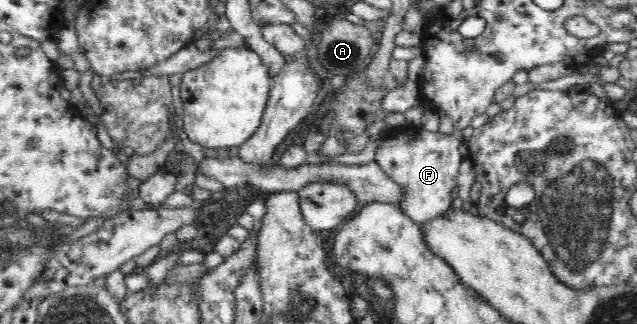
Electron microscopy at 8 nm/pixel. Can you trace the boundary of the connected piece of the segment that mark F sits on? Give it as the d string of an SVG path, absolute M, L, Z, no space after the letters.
M409 125L391 128L376 147L374 161L383 174L401 186L402 197L391 204L400 207L413 222L421 224L452 207L451 191L457 185L459 165L464 160L459 152L461 141L451 133L429 131L423 126Z

